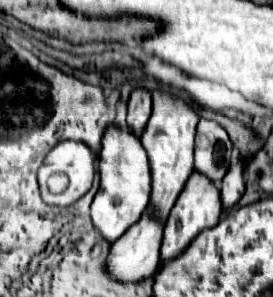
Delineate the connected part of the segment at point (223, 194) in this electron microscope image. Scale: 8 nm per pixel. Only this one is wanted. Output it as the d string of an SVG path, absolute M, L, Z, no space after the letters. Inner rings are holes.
M238 162L236 166L232 166L228 170L228 174L224 176L224 180L220 182L220 200L222 200L222 208L228 212L232 210L238 200L244 194L244 170L242 170L242 162Z

